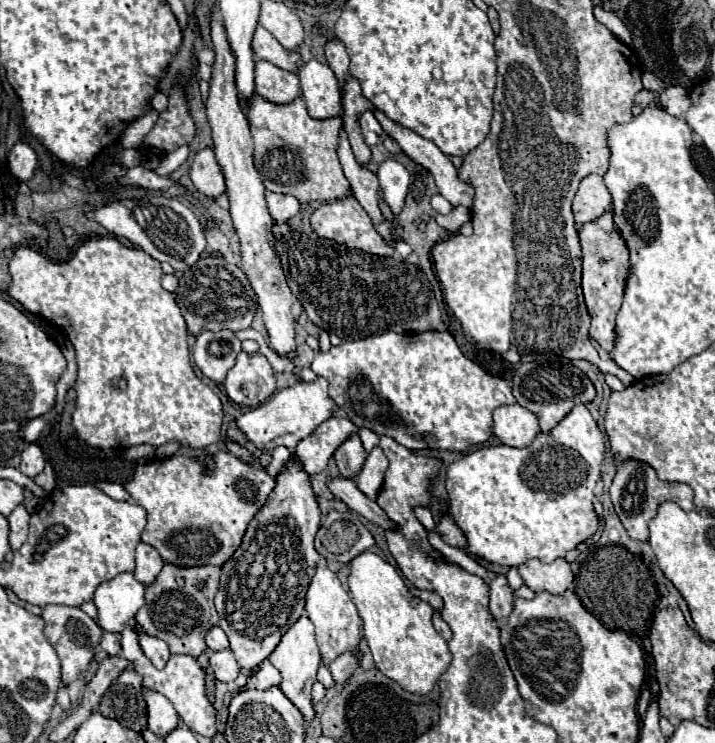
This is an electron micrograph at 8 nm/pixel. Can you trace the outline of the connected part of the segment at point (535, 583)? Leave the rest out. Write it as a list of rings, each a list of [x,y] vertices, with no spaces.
[[[536,558],[518,566],[518,574],[522,576],[524,584],[534,592],[550,592],[550,594],[564,594],[572,586],[572,572],[570,564],[564,558],[558,558],[550,564],[544,564]]]

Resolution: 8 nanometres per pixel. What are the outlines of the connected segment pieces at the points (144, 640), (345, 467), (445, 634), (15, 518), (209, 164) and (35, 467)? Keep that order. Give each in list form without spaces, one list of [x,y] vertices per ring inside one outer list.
[[[130,620],[130,628],[138,634],[138,644],[142,648],[142,652],[150,658],[152,664],[156,664],[156,668],[164,668],[164,664],[168,662],[168,656],[170,656],[170,650],[168,650],[168,644],[156,636],[150,636],[146,632],[140,632],[136,622]]]
[[[358,434],[348,436],[334,452],[334,460],[342,472],[342,476],[346,478],[354,478],[356,472],[360,472],[364,460],[366,460],[366,450],[360,442]]]
[[[434,612],[434,618],[432,618],[432,622],[434,622],[434,628],[436,628],[436,632],[444,638],[444,640],[450,640],[452,638],[452,630],[450,630],[450,626],[442,620],[442,616],[438,614],[438,612]]]
[[[20,504],[14,508],[14,512],[8,516],[10,522],[10,546],[12,550],[20,548],[20,544],[26,542],[28,538],[28,522],[30,522],[30,514],[26,512],[26,508]]]
[[[206,146],[204,150],[200,150],[194,156],[192,166],[190,166],[190,178],[192,178],[194,186],[202,194],[206,194],[208,198],[220,196],[226,190],[226,186],[224,186],[224,174],[222,174],[220,164],[216,162],[212,146]]]
[[[28,444],[22,452],[22,462],[20,462],[20,472],[28,478],[38,476],[44,470],[44,454],[40,450],[40,446],[36,444]]]

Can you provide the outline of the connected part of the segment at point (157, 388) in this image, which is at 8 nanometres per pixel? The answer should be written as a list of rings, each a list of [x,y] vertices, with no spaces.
[[[90,238],[88,242],[80,244],[80,248],[72,254],[72,258],[68,262],[48,262],[42,254],[34,252],[30,247],[19,247],[14,252],[14,258],[10,262],[10,288],[8,294],[12,298],[16,298],[26,310],[30,310],[32,314],[40,314],[44,318],[48,318],[50,322],[58,324],[68,336],[70,342],[76,348],[76,358],[78,358],[78,380],[76,380],[76,410],[72,416],[72,424],[78,432],[78,436],[94,446],[94,448],[130,448],[130,446],[138,446],[138,444],[150,444],[154,448],[166,444],[166,442],[180,442],[184,448],[194,448],[194,450],[204,450],[212,444],[216,444],[222,438],[220,436],[220,424],[222,424],[222,404],[220,398],[200,382],[200,378],[194,374],[192,366],[190,366],[190,352],[188,352],[188,330],[182,318],[182,312],[178,308],[178,304],[174,302],[172,292],[166,292],[160,286],[160,278],[162,278],[162,268],[160,262],[152,260],[148,254],[140,252],[138,248],[126,248],[124,244],[120,244],[116,238]]]

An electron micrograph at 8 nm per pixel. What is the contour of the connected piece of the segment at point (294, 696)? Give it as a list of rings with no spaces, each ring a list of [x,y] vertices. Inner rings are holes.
[[[302,614],[296,624],[292,624],[288,628],[288,632],[284,634],[284,640],[280,640],[280,644],[276,646],[276,650],[272,652],[272,656],[268,658],[282,674],[282,684],[280,690],[288,696],[288,700],[292,700],[292,704],[302,712],[302,716],[306,718],[306,722],[310,722],[314,718],[314,708],[312,708],[312,698],[310,698],[310,688],[316,680],[316,670],[320,666],[320,652],[314,640],[314,624],[310,622],[310,618],[306,614]]]

